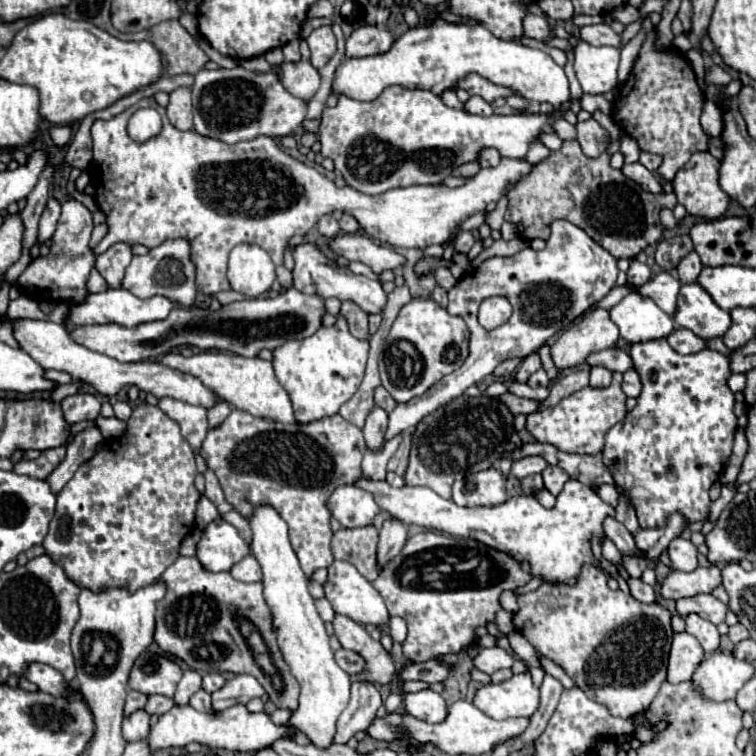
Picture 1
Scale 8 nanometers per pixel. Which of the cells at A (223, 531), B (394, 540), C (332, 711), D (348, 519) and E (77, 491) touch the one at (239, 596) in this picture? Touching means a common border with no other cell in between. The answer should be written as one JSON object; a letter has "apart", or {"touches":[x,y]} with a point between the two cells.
{"A":{"touches":[206,569]},"B":"apart","C":{"touches":[280,646]},"D":"apart","E":{"touches":[167,567]}}

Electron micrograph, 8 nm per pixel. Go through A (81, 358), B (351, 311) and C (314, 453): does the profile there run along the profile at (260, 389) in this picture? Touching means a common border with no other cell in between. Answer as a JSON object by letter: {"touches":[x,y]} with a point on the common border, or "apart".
{"A":{"touches":[193,377]},"B":"apart","C":{"touches":[263,417]}}

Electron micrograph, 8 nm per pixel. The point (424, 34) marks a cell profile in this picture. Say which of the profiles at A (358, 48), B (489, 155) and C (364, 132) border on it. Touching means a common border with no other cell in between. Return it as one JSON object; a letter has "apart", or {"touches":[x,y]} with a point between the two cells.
{"A":{"touches":[372,55]},"B":"apart","C":{"touches":[385,88]}}

